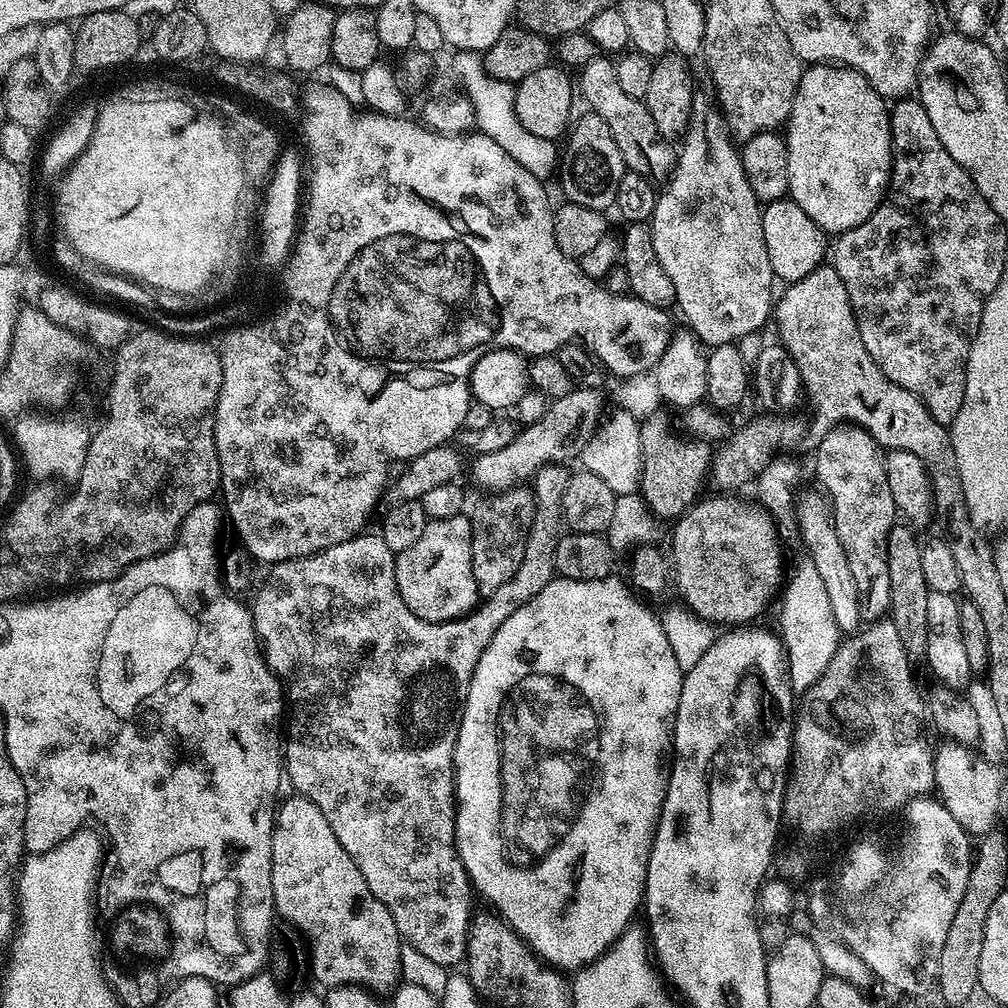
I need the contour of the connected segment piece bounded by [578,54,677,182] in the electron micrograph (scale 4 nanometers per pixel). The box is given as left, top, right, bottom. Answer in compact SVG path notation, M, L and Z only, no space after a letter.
M597 54L579 69L578 92L579 95L580 92L584 95L591 112L606 122L610 138L614 138L614 146L618 146L618 154L622 154L622 162L627 171L642 172L644 177L654 182L662 182L669 177L677 159L673 145L662 134L658 134L658 126L654 126L654 118L650 118L650 110L644 101L630 98L630 94L622 91L616 65L607 55Z

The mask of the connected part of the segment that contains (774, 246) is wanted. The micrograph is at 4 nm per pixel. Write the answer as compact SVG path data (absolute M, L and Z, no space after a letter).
M791 198L767 201L762 208L761 220L766 251L777 281L801 280L825 263L830 248L829 241L824 241L827 240L826 233Z

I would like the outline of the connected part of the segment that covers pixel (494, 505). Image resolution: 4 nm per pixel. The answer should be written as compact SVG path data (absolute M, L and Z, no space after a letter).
M517 486L506 490L488 494L483 497L484 501L470 512L472 522L472 569L474 570L474 582L476 591L481 597L488 597L501 586L506 586L510 578L514 578L518 566L522 563L522 554L526 554L526 534L532 521L532 510L534 507L534 496L527 487Z

